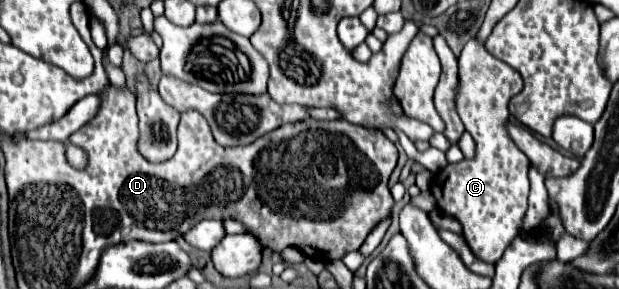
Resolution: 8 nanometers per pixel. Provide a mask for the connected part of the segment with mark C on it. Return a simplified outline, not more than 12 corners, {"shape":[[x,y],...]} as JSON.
{"shape":[[476,39],[456,111],[474,159],[430,191],[494,264],[528,207],[530,161],[506,131],[522,77]]}

